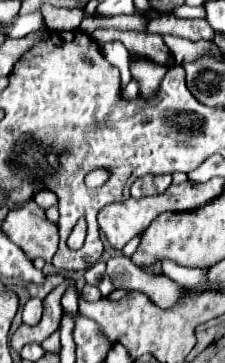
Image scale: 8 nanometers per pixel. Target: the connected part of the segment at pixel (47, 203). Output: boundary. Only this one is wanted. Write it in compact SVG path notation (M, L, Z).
M39 190L39 192L35 194L35 202L37 202L39 206L43 206L43 210L49 210L51 206L57 204L57 196L55 196L53 192L49 192L49 190Z

